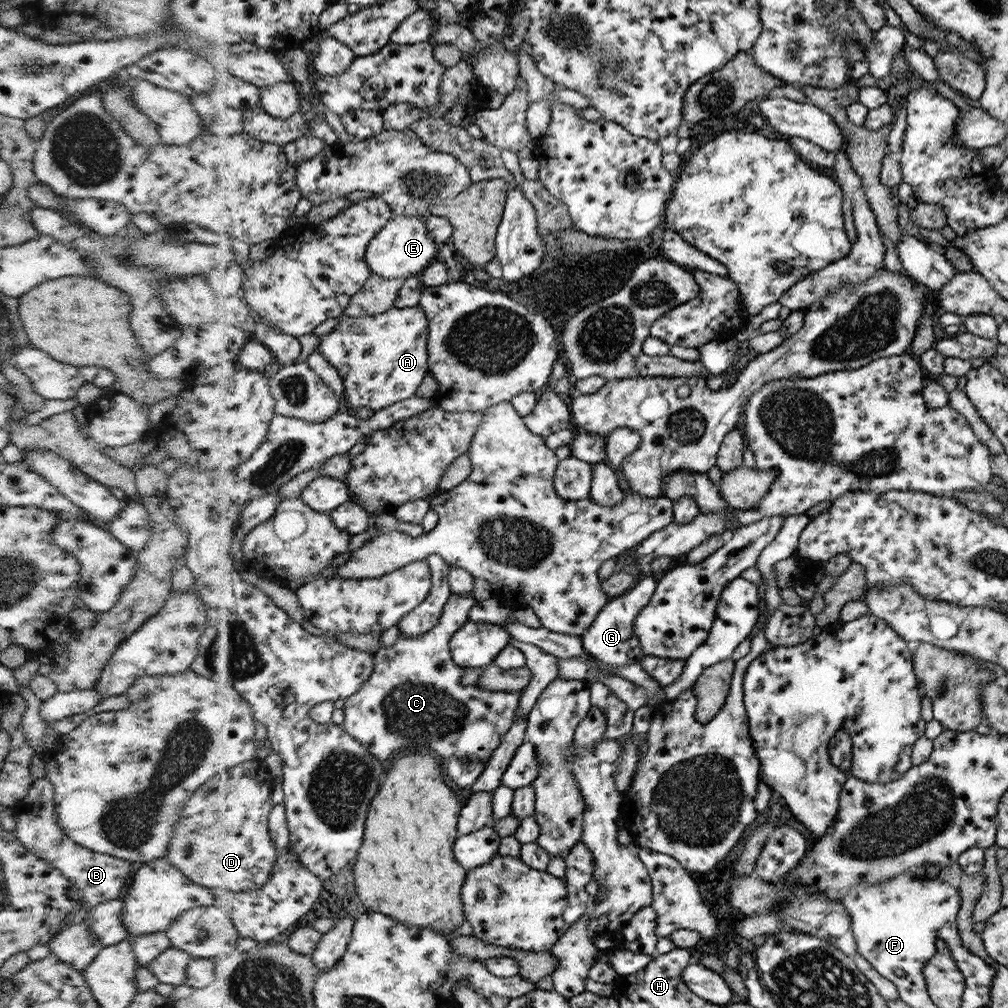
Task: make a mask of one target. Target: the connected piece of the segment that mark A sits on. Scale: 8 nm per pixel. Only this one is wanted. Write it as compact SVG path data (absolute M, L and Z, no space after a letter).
M422 305L408 308L394 307L382 314L358 318L344 315L334 332L322 336L322 341L316 351L322 351L327 360L345 378L347 404L351 406L353 414L366 407L378 412L393 404L414 398L418 388L426 380L426 376L431 374L430 331L430 319Z

